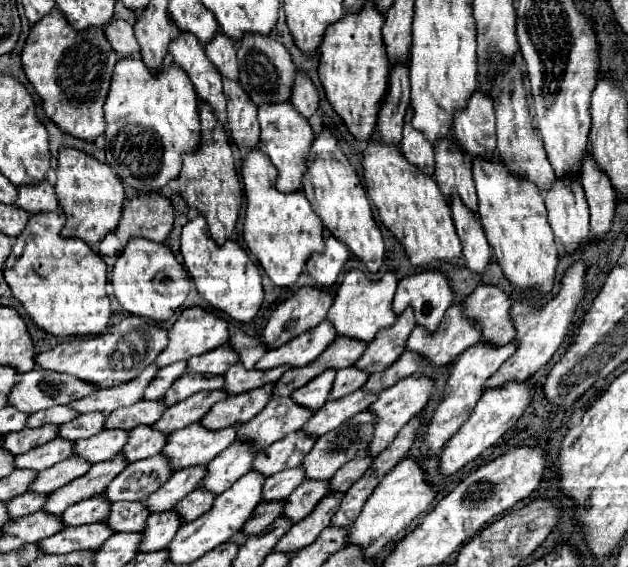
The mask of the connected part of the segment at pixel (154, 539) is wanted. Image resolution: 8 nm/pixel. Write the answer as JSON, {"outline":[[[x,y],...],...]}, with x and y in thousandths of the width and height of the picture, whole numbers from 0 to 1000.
{"outline":[[[275,901],[237,908],[234,922],[231,922],[231,933],[228,933],[231,951],[225,954],[225,972],[256,972],[256,968],[263,968],[269,961],[269,954],[279,947],[279,940],[282,940],[285,929],[288,929],[288,919],[285,919],[285,912]]]}

